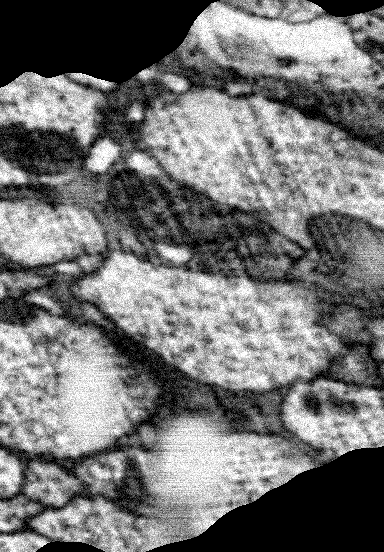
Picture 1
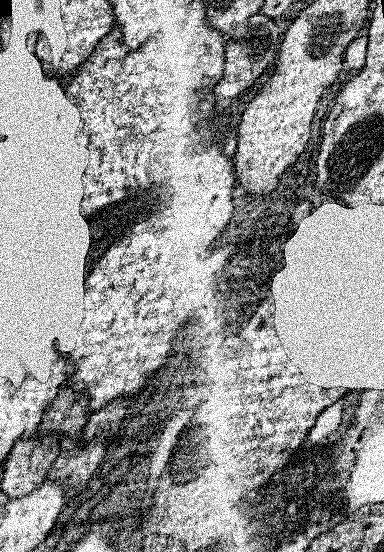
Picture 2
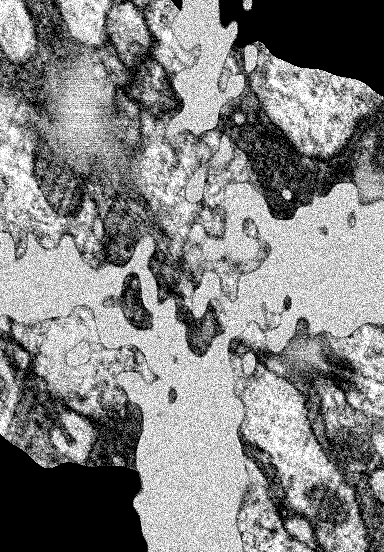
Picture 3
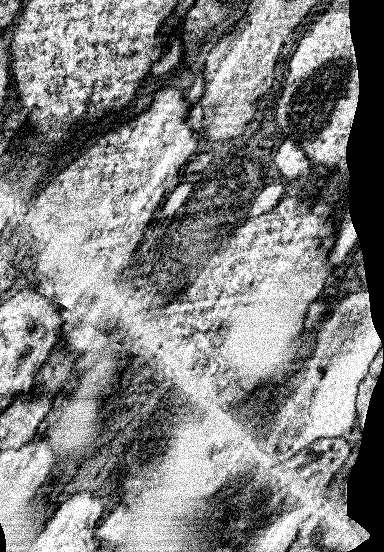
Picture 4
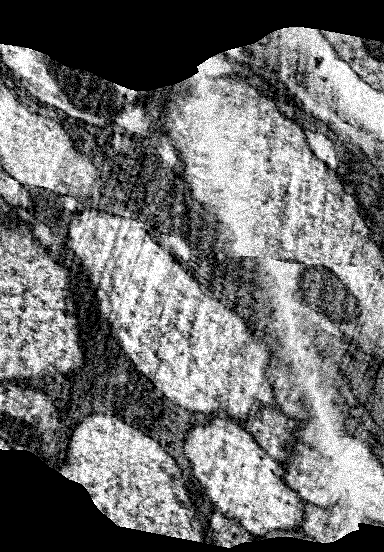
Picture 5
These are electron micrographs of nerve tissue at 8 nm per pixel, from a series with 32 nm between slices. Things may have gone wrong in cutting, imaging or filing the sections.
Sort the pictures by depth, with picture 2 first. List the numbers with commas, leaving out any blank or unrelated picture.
2, 5, 3, 4, 1

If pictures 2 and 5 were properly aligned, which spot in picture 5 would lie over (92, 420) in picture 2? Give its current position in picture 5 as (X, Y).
(278, 402)

